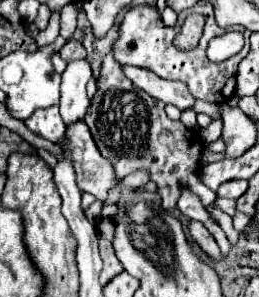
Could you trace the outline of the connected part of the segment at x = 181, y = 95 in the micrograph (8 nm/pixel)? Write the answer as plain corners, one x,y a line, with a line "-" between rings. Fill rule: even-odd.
123,67
123,71
131,83
135,83
147,95
151,95
163,103
171,103
181,111
191,109
195,103
195,97
189,93
187,85
181,81
159,79
157,75
153,75
153,71
145,71
141,67

